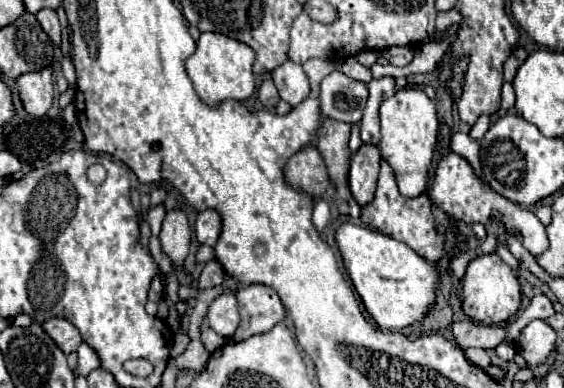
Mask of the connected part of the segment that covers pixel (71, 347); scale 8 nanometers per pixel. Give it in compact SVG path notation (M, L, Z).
M47 319L43 323L43 329L49 333L49 337L59 345L59 349L63 349L65 355L69 355L71 351L75 351L81 345L81 333L77 331L75 325L71 325L67 319Z

